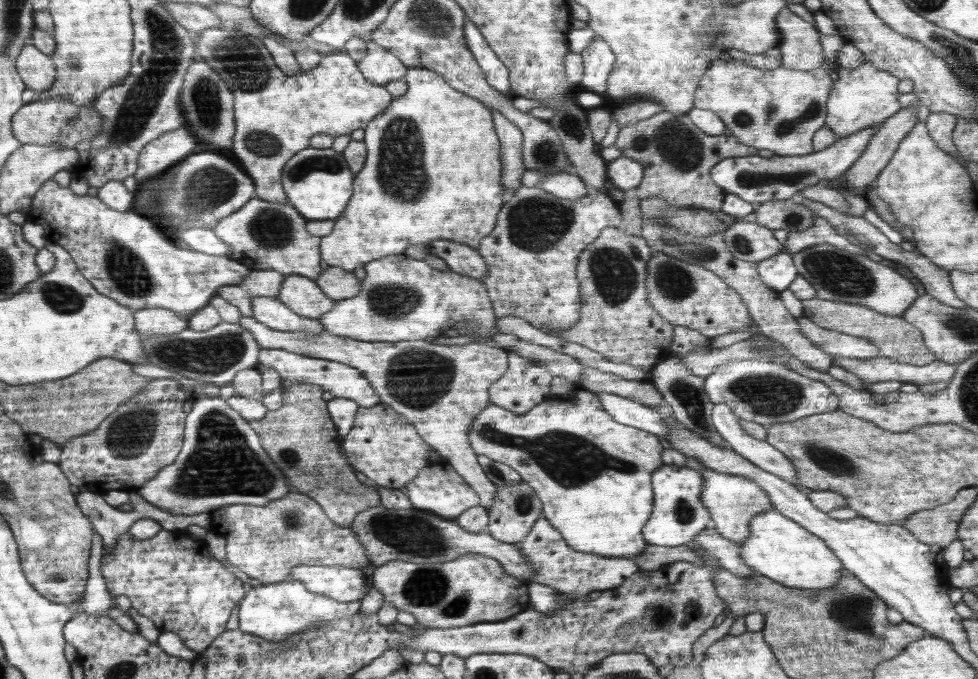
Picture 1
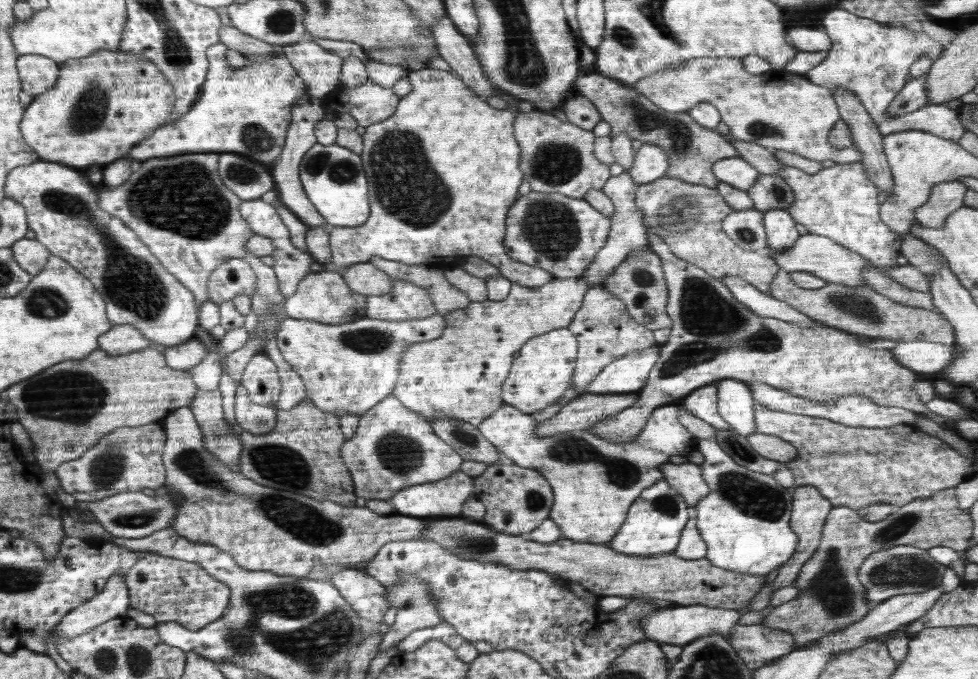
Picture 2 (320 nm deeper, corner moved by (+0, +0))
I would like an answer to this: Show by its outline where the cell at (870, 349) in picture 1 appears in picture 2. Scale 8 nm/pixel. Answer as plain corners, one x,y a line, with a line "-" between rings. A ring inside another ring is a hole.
924,340
900,342
890,351
902,366
916,371
918,374
943,372
955,359
955,349
952,348
952,345

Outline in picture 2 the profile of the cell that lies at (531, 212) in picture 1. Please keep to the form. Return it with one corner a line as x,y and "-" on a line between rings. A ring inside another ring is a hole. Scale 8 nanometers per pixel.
533,190
527,195
520,195
516,203
512,204
505,224
503,246
506,254
523,264
550,272
554,279
583,277
594,256
605,246
611,230
611,220
598,213
586,200
564,197
560,193
546,194

